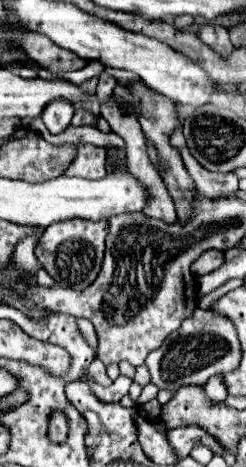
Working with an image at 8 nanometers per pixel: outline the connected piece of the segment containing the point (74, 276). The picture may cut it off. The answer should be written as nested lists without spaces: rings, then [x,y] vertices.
[[[91,220],[57,222],[57,224],[51,224],[49,228],[45,228],[45,236],[37,242],[35,256],[57,284],[75,288],[75,290],[83,290],[95,282],[95,278],[101,270],[105,236],[107,236],[105,220],[101,220],[101,222],[91,222]]]

